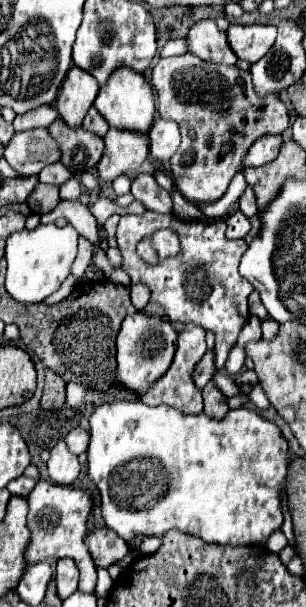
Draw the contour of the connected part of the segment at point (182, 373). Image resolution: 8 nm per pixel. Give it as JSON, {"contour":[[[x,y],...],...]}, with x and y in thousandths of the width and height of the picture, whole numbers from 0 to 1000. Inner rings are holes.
{"contour":[[[605,534],[605,540],[585,547],[585,557],[578,557],[578,580],[572,580],[572,590],[552,603],[552,610],[520,623],[507,626],[480,646],[461,646],[454,649],[454,662],[474,662],[474,666],[546,666],[546,669],[565,669],[605,682],[650,682],[663,675],[663,656],[657,656],[657,646],[631,636],[631,626],[624,626],[624,613],[637,606],[637,600],[663,590],[676,570],[670,570],[670,544],[644,534]]]}

